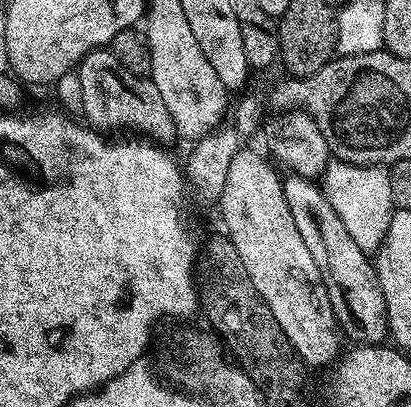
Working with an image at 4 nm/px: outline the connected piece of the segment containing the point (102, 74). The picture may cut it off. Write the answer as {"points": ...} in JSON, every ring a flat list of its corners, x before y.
{"points":[[97,49,80,58,74,76,80,82,80,107,84,110,83,118,93,128,109,133,121,123,129,127,129,132,139,133,153,141,168,141,176,132,170,109,166,109,158,93,158,85,147,75,130,73,110,49]]}

